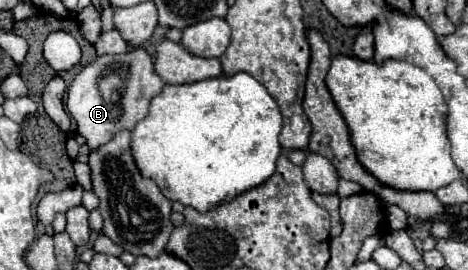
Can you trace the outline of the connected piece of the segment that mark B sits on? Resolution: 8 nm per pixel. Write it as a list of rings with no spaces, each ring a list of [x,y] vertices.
[[[132,48],[126,54],[100,56],[84,66],[66,92],[66,110],[78,124],[90,150],[98,150],[122,128],[132,130],[146,114],[150,100],[162,90],[164,82],[154,72],[152,58],[144,48]]]

